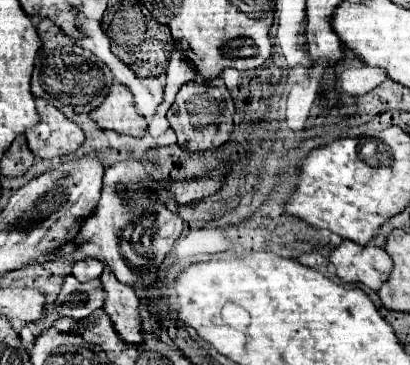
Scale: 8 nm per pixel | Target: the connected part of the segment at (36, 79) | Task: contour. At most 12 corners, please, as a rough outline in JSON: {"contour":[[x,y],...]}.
{"contour":[[50,19],[42,49],[34,97],[68,119],[102,105],[114,81],[92,51]]}

